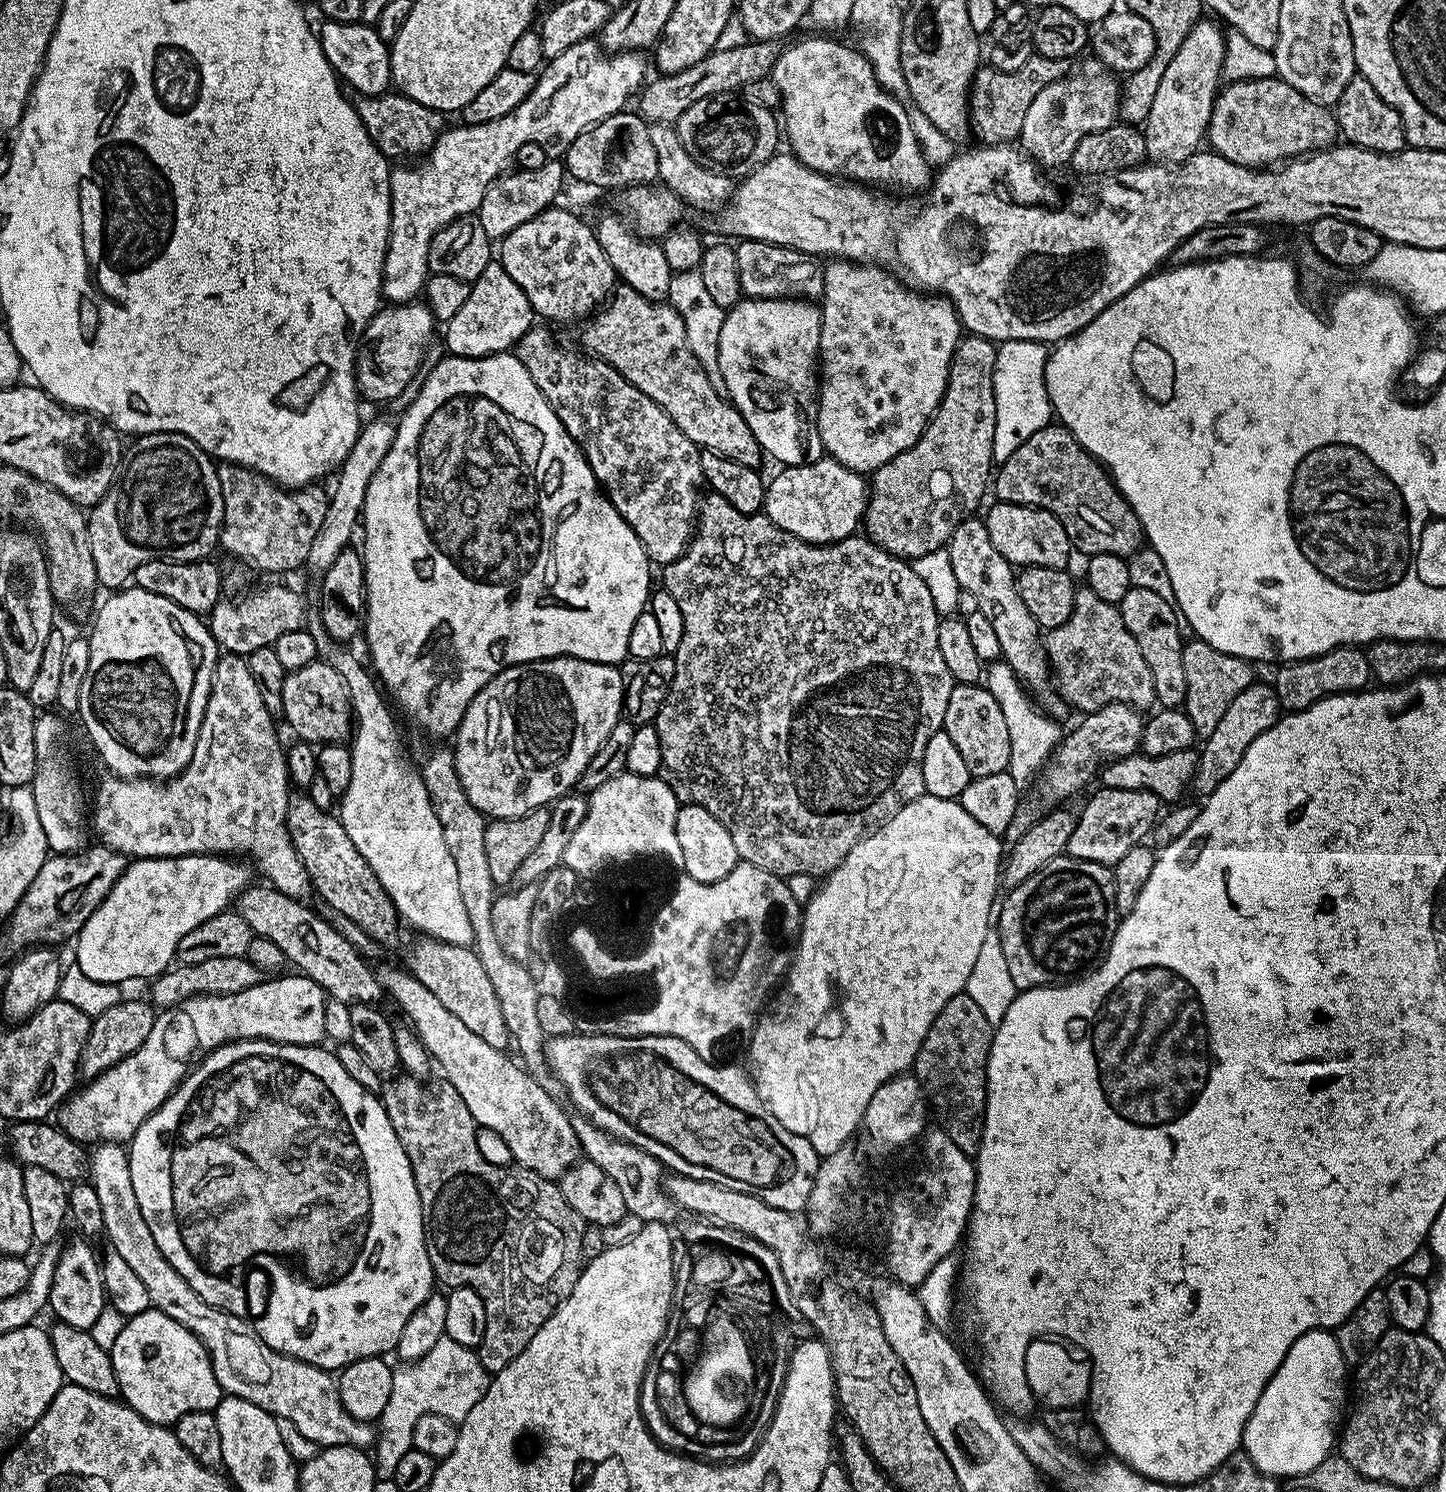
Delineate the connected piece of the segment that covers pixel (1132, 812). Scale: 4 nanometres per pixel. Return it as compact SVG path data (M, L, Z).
M1103 786L1097 789L1076 816L1067 855L1086 862L1115 866L1118 858L1126 855L1126 850L1149 839L1148 831L1155 826L1160 816L1162 801L1153 792L1146 790L1114 790Z

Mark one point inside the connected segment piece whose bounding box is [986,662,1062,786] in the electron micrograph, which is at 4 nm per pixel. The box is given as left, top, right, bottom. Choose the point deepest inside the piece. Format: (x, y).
(1034, 735)

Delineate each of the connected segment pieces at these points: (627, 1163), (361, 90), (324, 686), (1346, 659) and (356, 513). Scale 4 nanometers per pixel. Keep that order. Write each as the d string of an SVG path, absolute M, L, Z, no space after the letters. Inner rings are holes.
M573 1115L571 1119L574 1134L580 1143L581 1153L590 1162L594 1162L594 1166L606 1170L606 1174L610 1174L610 1178L614 1178L618 1190L622 1190L622 1198L626 1201L628 1215L642 1218L650 1224L671 1221L674 1205L662 1183L662 1176L660 1180L660 1172L662 1173L660 1161L655 1160L650 1154L646 1154L646 1150L625 1140L620 1140L616 1136L611 1136L606 1130L594 1126L582 1115Z
M324 20L321 25L318 35L322 54L326 54L330 66L347 87L349 84L360 96L382 96L389 91L392 84L390 44L377 34L373 25L343 24L333 20Z
M317 658L302 670L287 673L282 686L282 719L292 727L297 741L319 746L343 744L354 731L352 707L342 678L323 659Z
M1347 644L1309 660L1293 660L1277 667L1274 687L1281 709L1285 713L1305 712L1327 696L1343 696L1365 691L1373 679L1367 651L1363 647Z
M380 416L363 425L360 429L360 437L354 442L350 454L344 459L335 477L336 485L330 488L330 499L326 506L326 518L322 521L322 530L310 542L306 568L313 572L316 578L324 575L330 566L334 566L334 558L342 554L344 548L349 547L352 531L357 531L362 520L364 503L366 502L366 490L370 490L370 482L396 437L396 424L388 421L386 417Z

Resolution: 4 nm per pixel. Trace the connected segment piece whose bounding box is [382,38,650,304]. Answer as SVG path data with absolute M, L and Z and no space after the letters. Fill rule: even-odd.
M592 38L578 42L543 65L526 102L510 110L506 118L485 124L461 123L460 128L445 127L423 159L409 163L409 168L393 167L392 221L384 263L383 299L407 304L423 293L430 275L428 255L434 234L458 218L473 215L489 186L513 167L512 159L527 144L548 148L549 157L563 157L578 134L625 111L624 103L641 91L648 68L650 72L649 61L647 64L640 56L643 55L636 50L609 54Z

